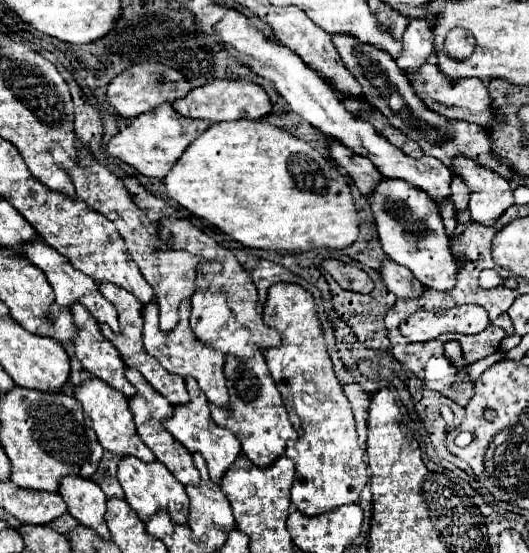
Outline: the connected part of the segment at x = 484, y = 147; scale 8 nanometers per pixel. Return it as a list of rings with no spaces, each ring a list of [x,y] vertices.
[[[331,36],[331,40],[333,40],[345,68],[361,84],[365,100],[371,106],[375,106],[381,114],[385,114],[387,120],[397,130],[401,130],[411,140],[419,142],[419,146],[423,148],[423,152],[427,156],[433,156],[433,158],[441,160],[445,166],[449,166],[453,156],[465,154],[465,156],[473,158],[477,164],[481,164],[483,168],[491,168],[493,172],[505,176],[507,180],[513,178],[513,172],[509,170],[509,166],[501,164],[499,160],[495,160],[491,156],[491,142],[489,142],[485,128],[481,128],[477,124],[461,122],[461,120],[447,120],[445,116],[439,116],[437,112],[431,112],[429,108],[425,108],[425,104],[421,104],[421,98],[413,92],[413,86],[409,84],[409,80],[403,76],[403,72],[395,64],[393,56],[389,56],[389,52],[381,52],[379,48],[361,44],[359,40],[353,40],[353,36]]]

